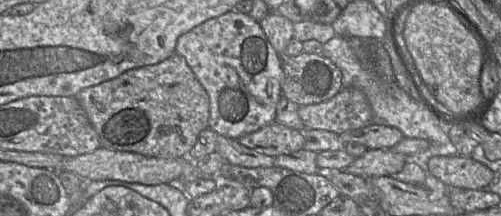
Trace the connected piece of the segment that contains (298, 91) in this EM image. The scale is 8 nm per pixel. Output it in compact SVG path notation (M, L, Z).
M303 52L294 57L282 58L282 67L282 94L299 106L328 101L343 88L341 70L323 55Z

